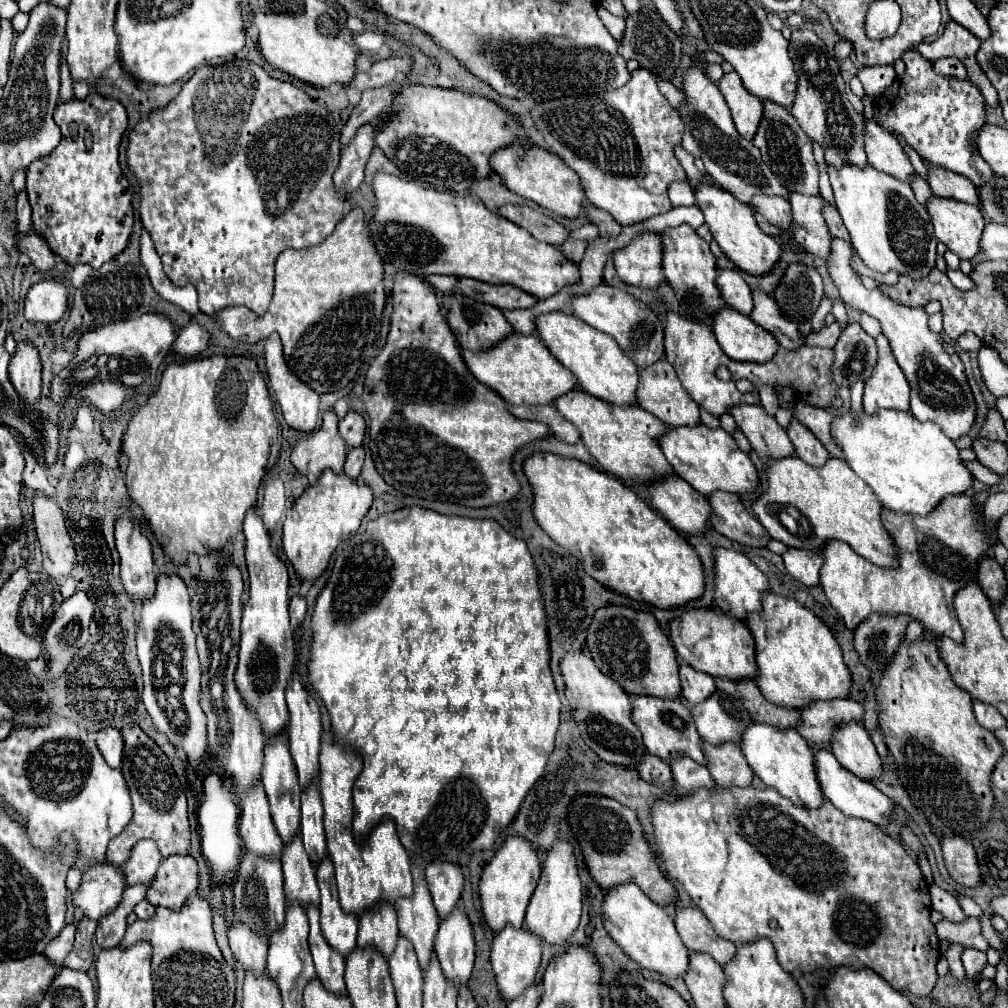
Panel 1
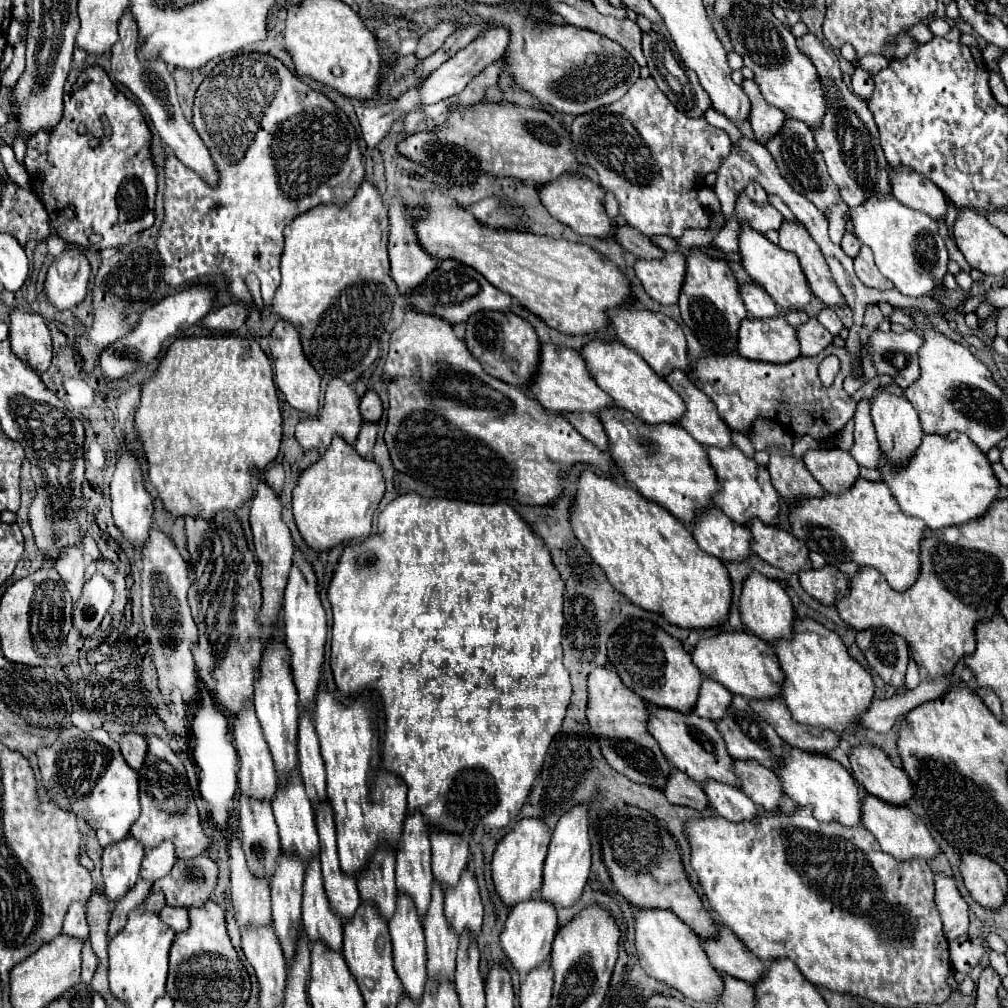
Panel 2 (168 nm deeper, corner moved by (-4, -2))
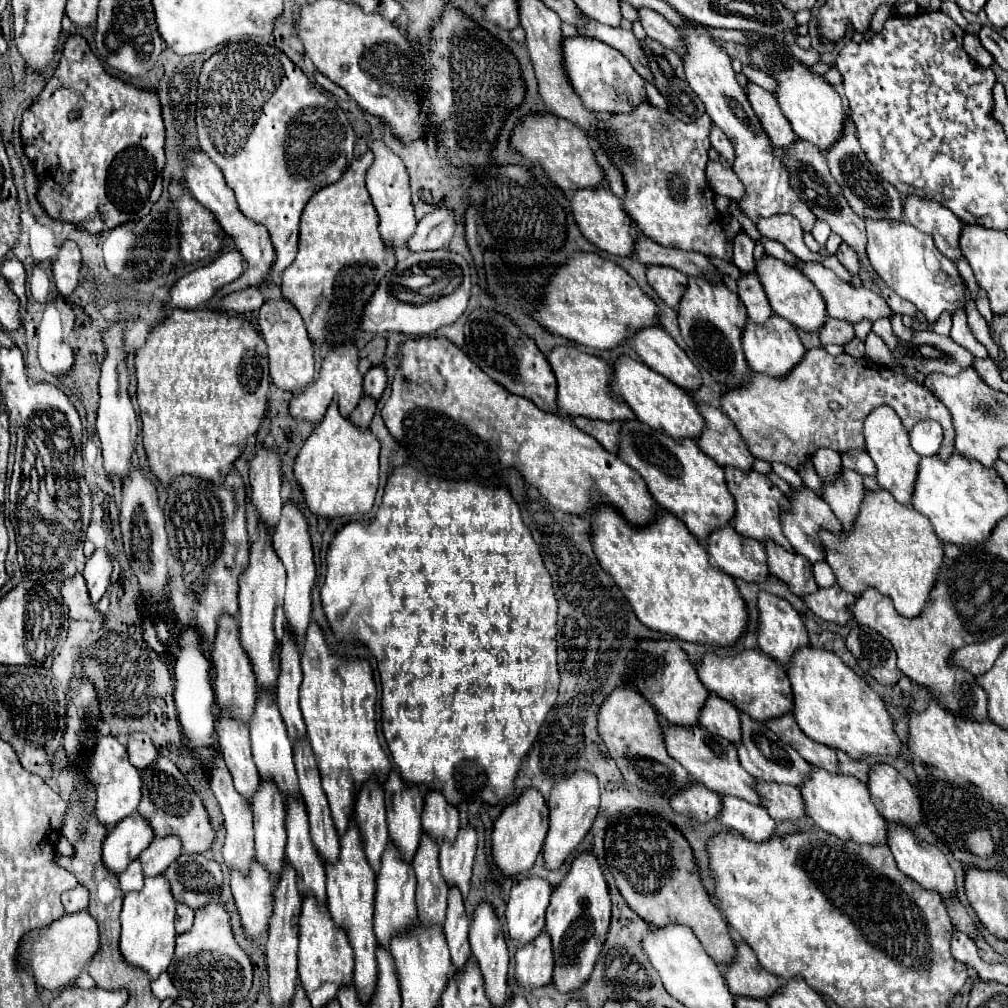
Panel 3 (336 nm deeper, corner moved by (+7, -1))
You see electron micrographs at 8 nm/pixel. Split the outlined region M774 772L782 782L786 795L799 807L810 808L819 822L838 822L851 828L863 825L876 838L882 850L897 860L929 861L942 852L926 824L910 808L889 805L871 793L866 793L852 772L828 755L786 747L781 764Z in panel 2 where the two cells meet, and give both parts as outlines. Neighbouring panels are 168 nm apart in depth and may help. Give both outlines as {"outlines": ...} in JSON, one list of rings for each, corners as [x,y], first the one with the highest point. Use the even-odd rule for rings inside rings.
{"outlines":[[[[786,747],[781,764],[774,772],[782,782],[786,795],[799,807],[810,808],[819,822],[838,822],[851,828],[862,826],[862,801],[866,797],[866,789],[855,780],[852,772],[834,758]]],[[[866,793],[862,801],[862,825],[876,838],[882,850],[897,860],[933,860],[942,852],[939,844],[932,837],[923,820],[918,818],[908,807],[889,805],[879,798]]]]}

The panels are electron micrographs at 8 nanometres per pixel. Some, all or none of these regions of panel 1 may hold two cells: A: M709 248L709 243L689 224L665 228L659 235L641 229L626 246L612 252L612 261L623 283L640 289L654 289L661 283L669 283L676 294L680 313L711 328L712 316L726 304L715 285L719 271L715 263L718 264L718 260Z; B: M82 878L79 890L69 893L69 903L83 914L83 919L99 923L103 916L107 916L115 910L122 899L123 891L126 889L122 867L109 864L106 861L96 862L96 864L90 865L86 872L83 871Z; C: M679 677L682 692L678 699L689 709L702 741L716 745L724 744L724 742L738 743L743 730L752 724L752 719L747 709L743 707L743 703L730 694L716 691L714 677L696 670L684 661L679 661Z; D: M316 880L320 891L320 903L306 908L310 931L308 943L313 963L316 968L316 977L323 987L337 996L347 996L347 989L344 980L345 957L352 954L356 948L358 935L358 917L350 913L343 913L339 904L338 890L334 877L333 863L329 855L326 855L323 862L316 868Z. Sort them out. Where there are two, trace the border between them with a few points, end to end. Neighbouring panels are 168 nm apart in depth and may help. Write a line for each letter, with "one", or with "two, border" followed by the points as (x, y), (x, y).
A: two, border (658, 235), (661, 244), (661, 272), (665, 281)
B: one
C: two, border (716, 691), (713, 691), (705, 699), (698, 702), (689, 702), (681, 697)
D: two, border (317, 906), (319, 910), (320, 932), (323, 939), (344, 958)

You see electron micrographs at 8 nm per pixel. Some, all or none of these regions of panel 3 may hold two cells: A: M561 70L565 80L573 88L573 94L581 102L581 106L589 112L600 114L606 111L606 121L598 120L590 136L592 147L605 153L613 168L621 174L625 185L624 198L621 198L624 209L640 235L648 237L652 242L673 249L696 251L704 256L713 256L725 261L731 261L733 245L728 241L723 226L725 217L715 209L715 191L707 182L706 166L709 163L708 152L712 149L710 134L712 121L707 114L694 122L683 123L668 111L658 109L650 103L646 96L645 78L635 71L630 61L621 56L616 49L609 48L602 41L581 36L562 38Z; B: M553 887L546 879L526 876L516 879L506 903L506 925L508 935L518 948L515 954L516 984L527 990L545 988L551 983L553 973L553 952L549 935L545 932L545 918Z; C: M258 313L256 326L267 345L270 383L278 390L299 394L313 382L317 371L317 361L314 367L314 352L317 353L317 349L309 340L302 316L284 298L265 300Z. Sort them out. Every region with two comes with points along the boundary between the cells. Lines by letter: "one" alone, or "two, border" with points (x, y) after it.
A: two, border (645, 98), (625, 112), (615, 111), (606, 115)
B: two, border (544, 930), (534, 940), (518, 947)
C: one

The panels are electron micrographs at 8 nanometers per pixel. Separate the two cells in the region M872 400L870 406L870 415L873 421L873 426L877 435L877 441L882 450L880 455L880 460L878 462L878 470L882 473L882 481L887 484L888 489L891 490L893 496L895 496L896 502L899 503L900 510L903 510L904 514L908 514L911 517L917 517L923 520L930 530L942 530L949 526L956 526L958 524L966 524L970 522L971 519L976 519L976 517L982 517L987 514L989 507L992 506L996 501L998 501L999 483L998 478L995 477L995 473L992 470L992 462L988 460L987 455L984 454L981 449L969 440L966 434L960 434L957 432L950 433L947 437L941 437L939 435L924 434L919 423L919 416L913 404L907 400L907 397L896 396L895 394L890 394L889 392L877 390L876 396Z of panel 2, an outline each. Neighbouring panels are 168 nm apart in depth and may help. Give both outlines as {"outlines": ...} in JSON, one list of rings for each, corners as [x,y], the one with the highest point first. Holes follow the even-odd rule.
{"outlines":[[[[877,390],[874,397],[870,402],[870,415],[880,450],[886,455],[890,464],[893,464],[894,467],[900,467],[916,453],[916,447],[919,447],[920,442],[922,442],[924,433],[919,423],[919,416],[906,396],[896,396],[889,392]]],[[[952,432],[947,437],[924,434],[920,446],[916,447],[916,453],[900,467],[890,464],[886,455],[882,453],[878,462],[878,470],[883,475],[882,481],[887,484],[896,502],[899,503],[900,510],[911,517],[920,518],[930,530],[942,530],[949,526],[966,524],[971,519],[984,516],[989,511],[989,507],[998,501],[997,494],[1001,486],[987,455],[974,442],[971,442],[966,434],[957,432]]]]}

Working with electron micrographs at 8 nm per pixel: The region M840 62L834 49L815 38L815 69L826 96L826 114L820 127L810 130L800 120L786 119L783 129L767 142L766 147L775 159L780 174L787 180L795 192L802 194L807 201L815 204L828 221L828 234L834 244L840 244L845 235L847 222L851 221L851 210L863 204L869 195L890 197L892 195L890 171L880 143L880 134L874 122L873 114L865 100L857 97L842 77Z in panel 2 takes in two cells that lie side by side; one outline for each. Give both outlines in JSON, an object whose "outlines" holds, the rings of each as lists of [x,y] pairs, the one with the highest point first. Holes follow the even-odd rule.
{"outlines":[[[[815,38],[815,69],[826,96],[826,114],[815,135],[818,151],[822,152],[828,173],[839,187],[840,198],[855,208],[863,204],[869,195],[890,197],[892,195],[890,171],[880,143],[880,134],[873,114],[865,100],[857,97],[842,77],[840,62],[834,49]]],[[[786,119],[783,129],[767,142],[766,147],[771,157],[775,159],[780,174],[791,188],[807,198],[807,201],[815,204],[815,207],[827,217],[830,239],[834,244],[840,244],[846,232],[845,226],[851,221],[852,208],[840,198],[839,187],[834,184],[828,173],[825,159],[823,159],[822,152],[818,151],[812,130],[800,120]]]]}

